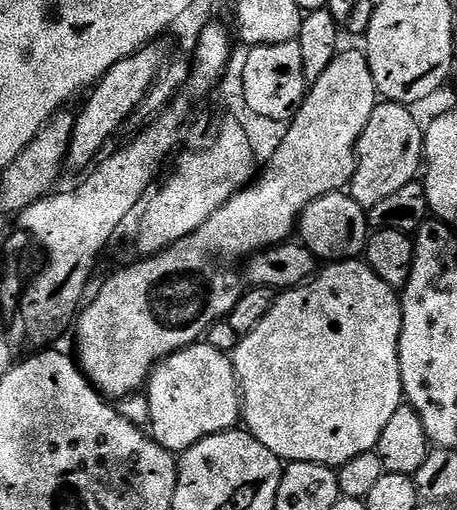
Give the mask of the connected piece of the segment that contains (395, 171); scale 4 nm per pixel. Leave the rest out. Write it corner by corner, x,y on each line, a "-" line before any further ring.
390,103
376,104
373,115
369,115
369,123
355,144
355,174
349,186
351,198
362,209
377,207
381,199
393,195
405,187
405,183
416,180
420,176
423,159
423,134
421,121
414,117
412,110
405,105

